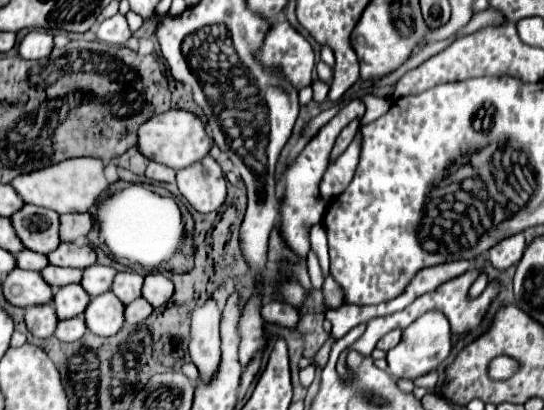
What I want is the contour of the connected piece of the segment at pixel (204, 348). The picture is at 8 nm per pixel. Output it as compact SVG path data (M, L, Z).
M212 297L204 305L192 311L188 351L190 351L192 363L198 367L204 379L210 379L220 363L218 325L220 325L220 311Z

